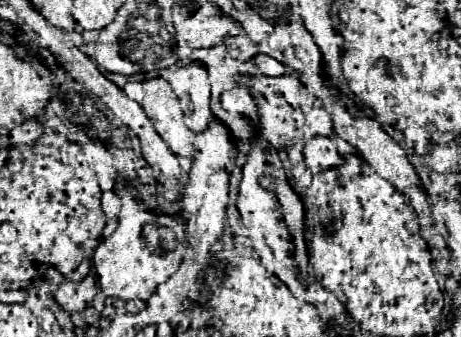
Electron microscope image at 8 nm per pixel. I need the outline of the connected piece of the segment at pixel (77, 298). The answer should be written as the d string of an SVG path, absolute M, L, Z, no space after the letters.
M93 275L85 277L83 281L79 283L73 283L73 281L67 281L63 283L57 291L55 291L55 299L57 303L69 311L71 315L79 315L83 313L87 307L93 305L97 297L97 281Z

